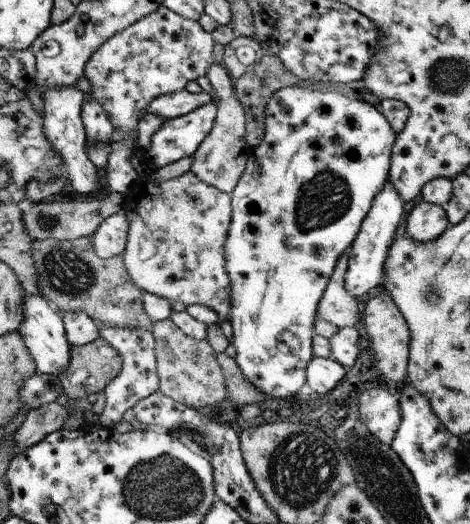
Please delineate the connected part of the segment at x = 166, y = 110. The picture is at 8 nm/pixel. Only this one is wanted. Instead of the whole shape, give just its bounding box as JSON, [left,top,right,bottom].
[141,88,211,119]

